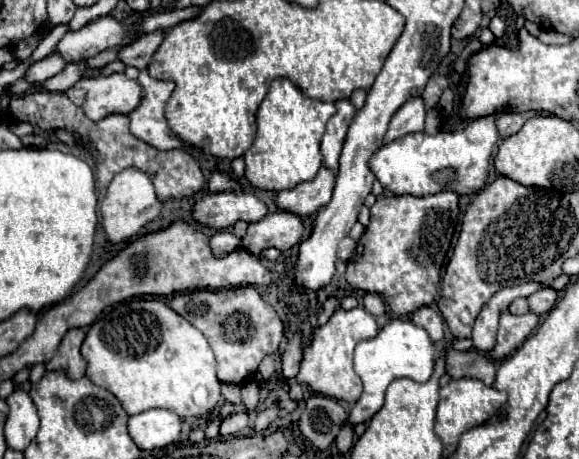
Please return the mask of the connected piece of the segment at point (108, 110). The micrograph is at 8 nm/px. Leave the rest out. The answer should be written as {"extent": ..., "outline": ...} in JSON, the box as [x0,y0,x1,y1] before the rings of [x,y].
{"extent":[66,73,142,119],"outline":[[[124,73],[108,77],[82,77],[74,83],[66,97],[76,103],[92,119],[104,119],[112,113],[132,113],[142,101],[142,87],[136,79],[128,79]]]}

